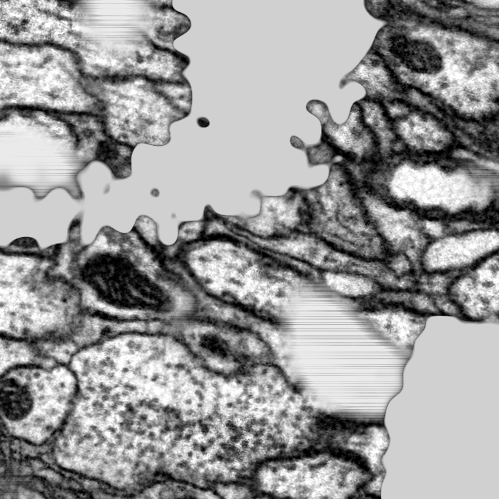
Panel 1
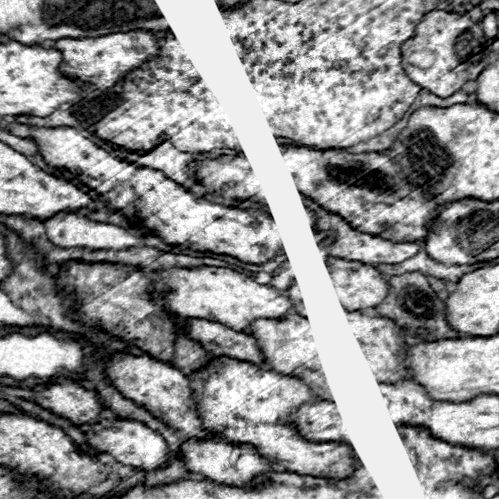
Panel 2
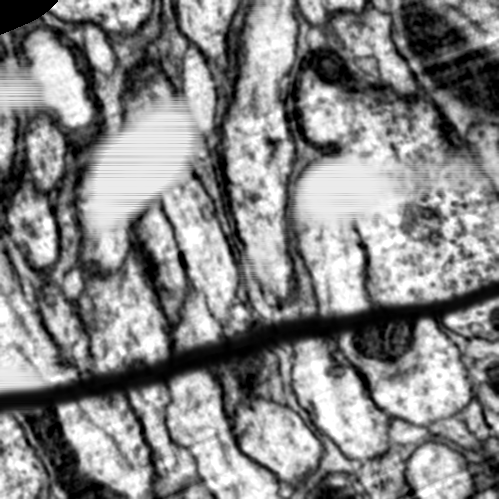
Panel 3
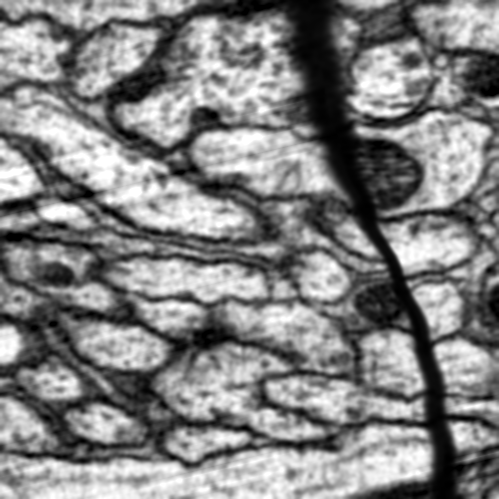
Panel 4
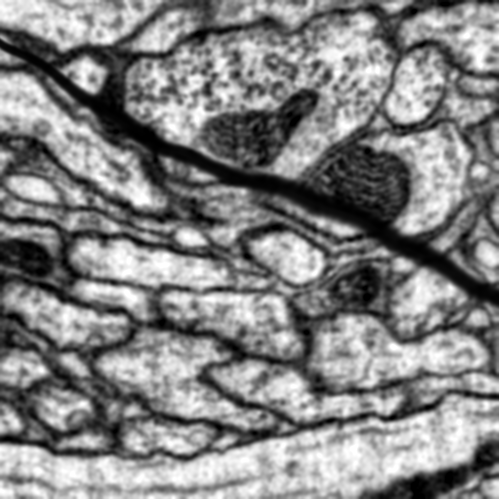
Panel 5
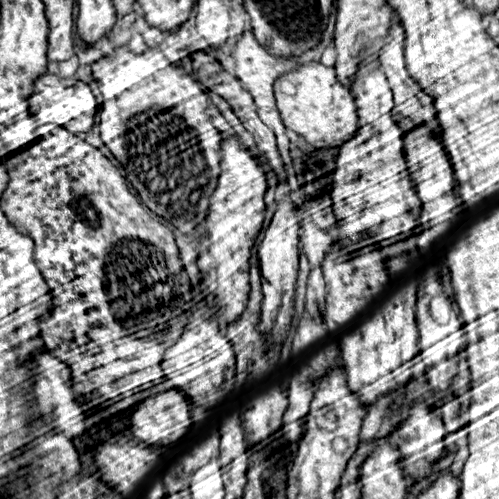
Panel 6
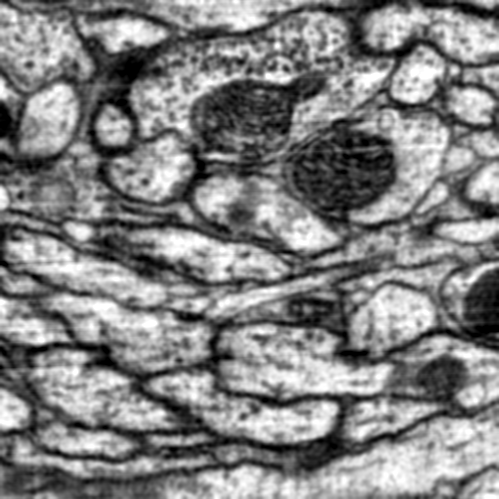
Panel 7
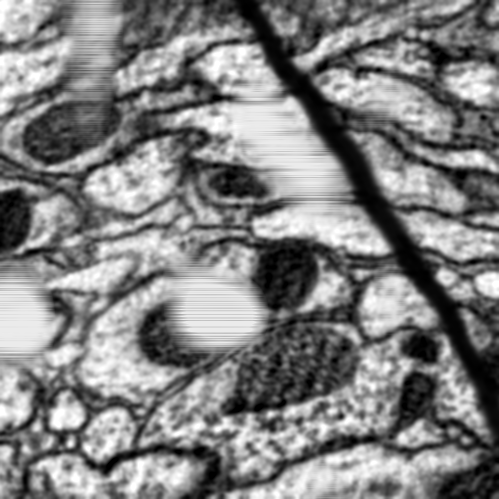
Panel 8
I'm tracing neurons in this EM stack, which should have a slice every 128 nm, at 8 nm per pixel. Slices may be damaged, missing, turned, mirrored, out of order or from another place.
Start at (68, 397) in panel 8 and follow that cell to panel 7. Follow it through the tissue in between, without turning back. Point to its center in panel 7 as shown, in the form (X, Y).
(476, 107)

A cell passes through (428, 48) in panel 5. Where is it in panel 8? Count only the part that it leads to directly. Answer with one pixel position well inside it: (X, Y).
(108, 434)

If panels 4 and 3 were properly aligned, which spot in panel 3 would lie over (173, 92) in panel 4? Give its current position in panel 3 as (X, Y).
(347, 106)

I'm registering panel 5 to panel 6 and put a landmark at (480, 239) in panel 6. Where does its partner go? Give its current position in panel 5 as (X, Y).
(213, 492)

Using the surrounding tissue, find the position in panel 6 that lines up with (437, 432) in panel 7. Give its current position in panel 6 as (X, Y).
(425, 61)

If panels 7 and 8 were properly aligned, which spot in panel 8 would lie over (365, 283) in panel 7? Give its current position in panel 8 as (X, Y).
(149, 219)

